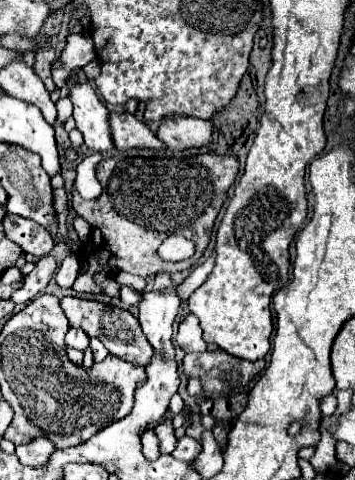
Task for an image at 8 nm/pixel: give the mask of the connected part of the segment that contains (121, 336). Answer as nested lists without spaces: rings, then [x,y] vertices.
[[[64,297],[62,299],[62,309],[68,317],[70,327],[82,327],[86,331],[88,337],[98,337],[112,355],[122,357],[130,363],[136,365],[146,365],[152,357],[152,345],[148,343],[148,339],[144,337],[138,319],[130,313],[124,311],[120,307],[112,307],[112,305],[104,305],[98,301],[88,301],[88,299],[76,299],[76,297]]]

